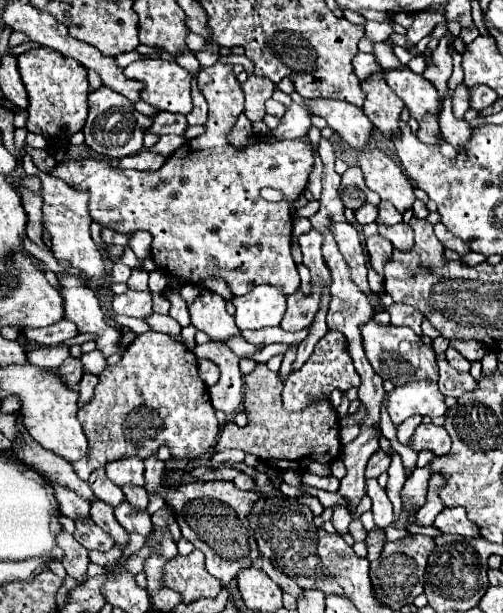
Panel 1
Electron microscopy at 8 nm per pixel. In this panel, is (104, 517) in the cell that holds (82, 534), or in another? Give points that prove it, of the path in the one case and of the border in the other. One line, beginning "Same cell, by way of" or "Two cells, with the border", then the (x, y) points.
Two cells, with the border (90, 516), (103, 530), (106, 530), (106, 533), (109, 533), (116, 540), (116, 546)

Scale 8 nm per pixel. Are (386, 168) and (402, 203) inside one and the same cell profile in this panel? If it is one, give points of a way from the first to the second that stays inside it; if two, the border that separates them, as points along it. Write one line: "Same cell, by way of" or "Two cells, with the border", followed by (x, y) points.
Same cell, by way of (394, 186)

